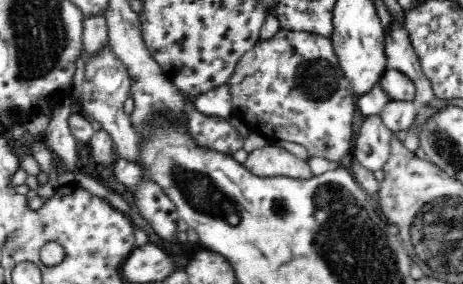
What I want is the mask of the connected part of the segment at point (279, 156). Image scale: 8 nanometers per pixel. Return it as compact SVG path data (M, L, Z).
M273 144L249 152L244 166L258 176L283 175L299 178L313 176L308 162L299 160L297 156L293 156L285 148Z

